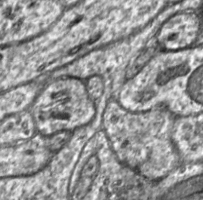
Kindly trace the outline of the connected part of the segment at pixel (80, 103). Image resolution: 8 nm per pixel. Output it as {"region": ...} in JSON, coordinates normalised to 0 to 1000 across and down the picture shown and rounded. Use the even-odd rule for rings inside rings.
{"region":[[[291,390],[232,405],[148,535],[177,655],[217,685],[246,685],[296,655],[365,655],[433,620],[473,565],[473,505],[424,445],[419,405],[384,390]]]}

